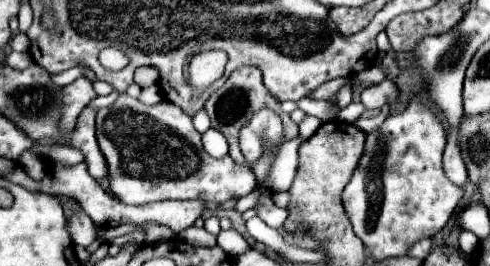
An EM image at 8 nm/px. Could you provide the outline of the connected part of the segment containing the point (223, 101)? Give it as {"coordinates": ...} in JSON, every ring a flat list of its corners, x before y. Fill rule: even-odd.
{"coordinates":[[242,66,242,68,234,70,234,72,230,74,230,78,224,82,224,86,222,86,220,90,216,90,216,92,208,98,208,102,206,102,204,108,206,108,206,112,208,112,210,120,212,120,212,128,220,130,220,132,226,136,228,146,230,146,230,152,228,152,228,154,230,154,232,158,236,158,236,162,240,162,240,164,244,162,244,156,242,156,240,146,238,146,238,132,240,132,242,126,246,126,246,122,252,118,252,114,254,114,258,108,270,108,270,110,274,110,274,112,282,118,284,138,286,138,286,140,290,140,290,138,294,138,294,136,298,134,298,124,294,124,288,114,280,112,280,102,278,102,274,96,270,96,268,90,264,90,260,70,258,70,258,68,252,68,252,66]]}

